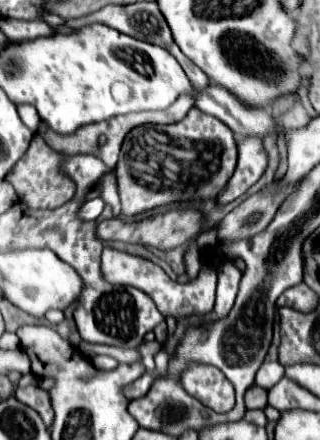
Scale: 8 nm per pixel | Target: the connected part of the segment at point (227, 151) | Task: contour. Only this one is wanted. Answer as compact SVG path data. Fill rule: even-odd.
M191 108L189 114L173 126L139 126L139 128L135 128L127 134L123 148L121 148L119 162L117 162L119 198L121 198L123 216L135 218L143 212L163 208L163 206L171 206L171 204L179 204L179 202L213 200L225 188L227 180L231 178L231 174L235 170L235 164L237 164L237 144L235 144L233 132L221 120L217 120L215 116L207 116L199 108ZM195 142L209 144L209 152L205 154L207 158L203 158L203 144L195 144Z

